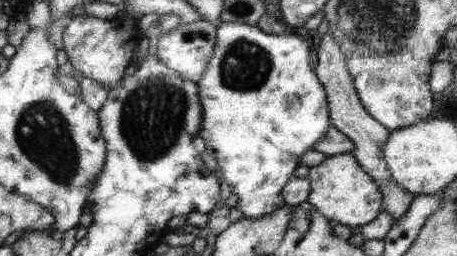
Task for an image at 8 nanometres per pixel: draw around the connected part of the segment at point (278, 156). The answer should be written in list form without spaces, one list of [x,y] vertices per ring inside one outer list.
[[[221,22],[216,24],[217,38],[214,46],[214,55],[210,63],[206,66],[205,74],[198,81],[198,97],[202,109],[202,120],[200,121],[200,130],[198,137],[204,140],[206,150],[213,153],[218,162],[219,178],[222,178],[231,186],[234,194],[238,195],[236,208],[242,211],[244,217],[258,219],[281,207],[288,206],[281,196],[281,191],[288,181],[295,177],[295,170],[299,167],[300,159],[304,153],[315,148],[316,143],[324,138],[326,131],[330,129],[330,115],[328,111],[325,87],[314,73],[314,67],[310,63],[310,40],[304,39],[300,34],[281,33],[272,35],[262,31],[257,25],[248,25],[238,22]]]

